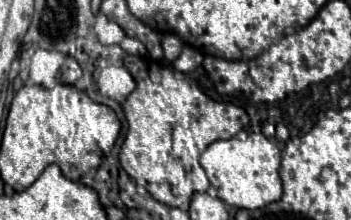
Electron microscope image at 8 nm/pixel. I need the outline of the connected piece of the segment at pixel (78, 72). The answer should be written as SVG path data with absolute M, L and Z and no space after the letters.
M66 57L66 61L64 61L60 71L62 71L62 83L64 85L74 85L82 77L82 69L72 57Z

